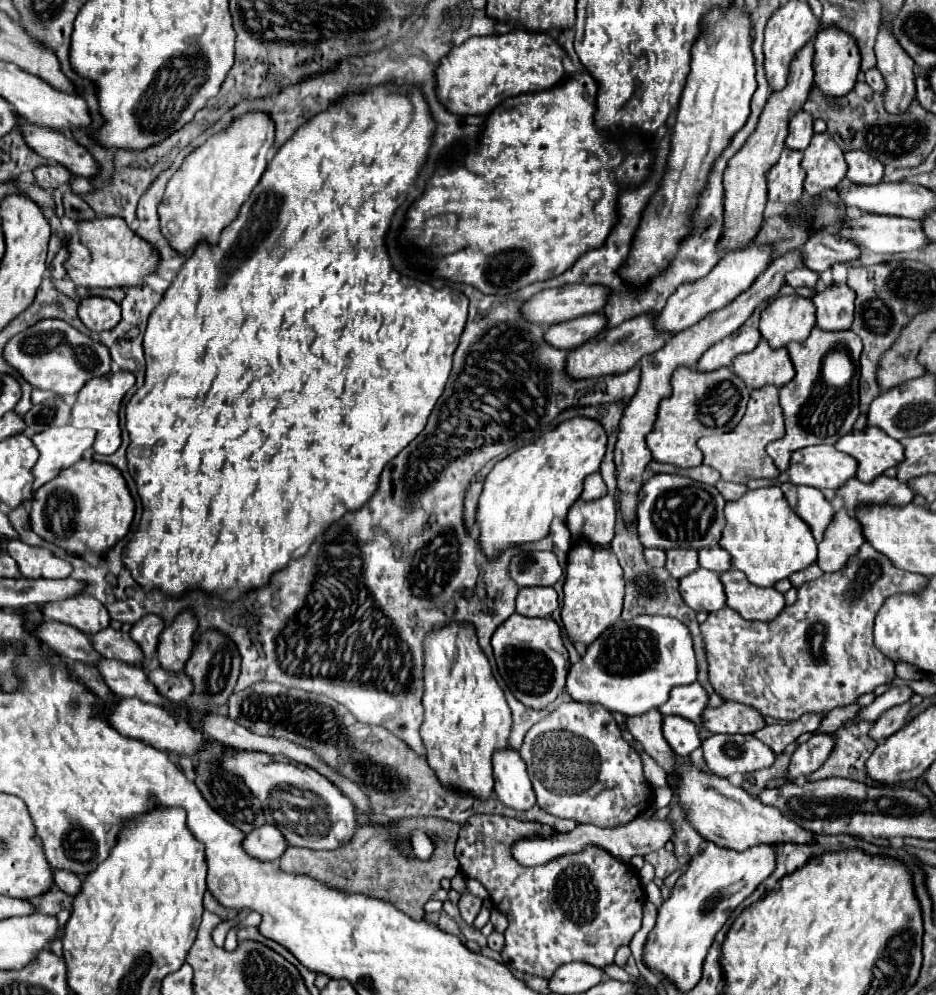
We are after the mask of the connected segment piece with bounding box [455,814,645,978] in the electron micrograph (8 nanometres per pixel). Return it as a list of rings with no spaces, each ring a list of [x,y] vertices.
[[[473,814],[461,826],[455,846],[455,856],[461,864],[461,872],[467,878],[479,880],[487,888],[495,908],[499,908],[507,920],[511,920],[509,928],[505,930],[505,948],[501,952],[503,962],[509,968],[541,978],[551,978],[555,970],[567,962],[587,962],[597,968],[611,964],[617,948],[629,944],[635,932],[641,928],[641,910],[645,904],[645,890],[637,870],[617,860],[599,846],[587,846],[583,852],[557,856],[555,860],[533,868],[521,866],[513,858],[511,850],[517,840],[553,834],[555,830],[541,822],[527,822],[497,814]]]

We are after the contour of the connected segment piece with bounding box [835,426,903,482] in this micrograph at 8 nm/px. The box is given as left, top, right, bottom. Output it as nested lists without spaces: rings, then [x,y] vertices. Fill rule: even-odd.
[[[877,426],[845,434],[837,440],[835,448],[857,460],[857,478],[861,482],[871,482],[875,476],[903,460],[903,446]]]

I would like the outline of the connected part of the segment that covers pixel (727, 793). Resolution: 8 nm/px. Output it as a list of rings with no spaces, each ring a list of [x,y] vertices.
[[[677,758],[673,772],[667,776],[675,778],[675,786],[671,786],[671,790],[679,798],[685,818],[705,840],[711,840],[719,846],[733,848],[733,850],[745,850],[761,842],[767,844],[813,842],[813,834],[801,830],[797,824],[793,824],[793,820],[781,816],[777,808],[769,808],[759,798],[751,796],[743,788],[733,786],[723,776],[717,776],[707,770],[699,770],[697,766],[691,764],[689,758]]]

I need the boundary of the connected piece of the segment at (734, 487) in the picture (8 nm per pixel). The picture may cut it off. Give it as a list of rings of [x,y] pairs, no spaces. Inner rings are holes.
[[[719,480],[715,484],[715,488],[721,492],[721,496],[725,500],[737,500],[741,498],[741,494],[747,490],[747,486],[741,486],[741,484],[733,484],[733,482],[725,482],[725,480]]]

